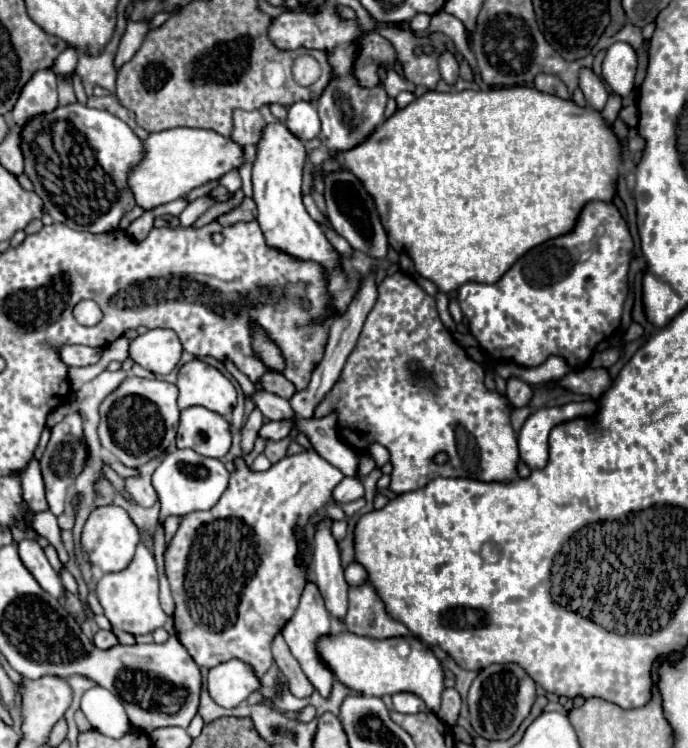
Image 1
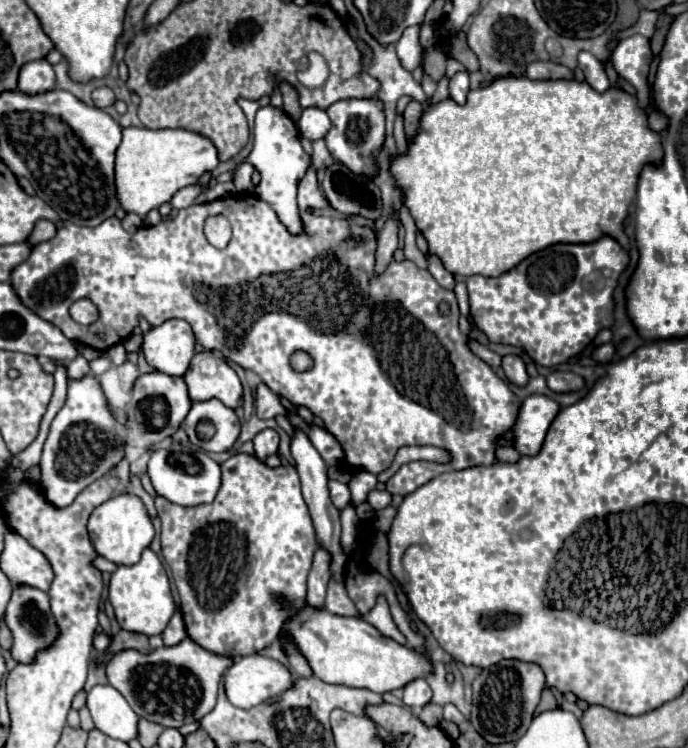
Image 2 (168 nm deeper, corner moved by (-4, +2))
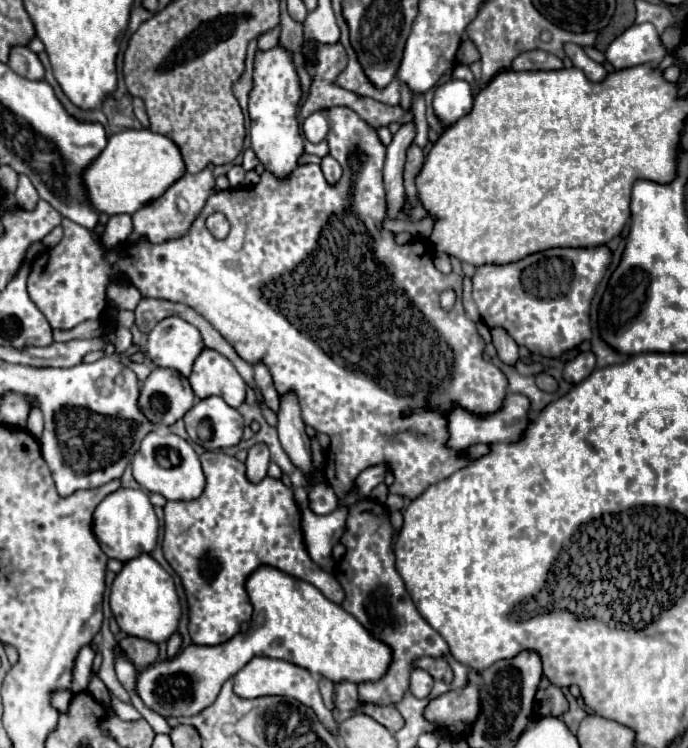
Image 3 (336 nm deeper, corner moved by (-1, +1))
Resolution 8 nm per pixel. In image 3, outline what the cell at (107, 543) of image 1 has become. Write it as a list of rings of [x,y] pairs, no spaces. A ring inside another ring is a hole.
[[[119,488],[109,494],[93,512],[93,532],[107,554],[107,558],[115,558],[119,562],[127,562],[137,558],[139,554],[149,554],[157,544],[159,522],[155,510],[149,502],[149,496],[143,490]]]

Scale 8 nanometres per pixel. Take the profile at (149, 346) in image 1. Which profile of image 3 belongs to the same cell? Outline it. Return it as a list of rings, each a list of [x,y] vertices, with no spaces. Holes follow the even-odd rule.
[[[177,316],[161,320],[147,336],[149,360],[161,368],[173,368],[185,378],[191,374],[193,360],[203,348],[199,330]]]

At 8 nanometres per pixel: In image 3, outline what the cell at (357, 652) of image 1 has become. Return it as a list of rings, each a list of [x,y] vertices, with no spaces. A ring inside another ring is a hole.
[[[261,566],[247,580],[247,594],[255,610],[245,634],[237,634],[219,646],[189,644],[175,658],[155,662],[137,672],[135,692],[147,708],[163,718],[195,716],[215,702],[223,682],[237,674],[253,656],[287,660],[315,676],[321,674],[333,684],[377,682],[387,674],[391,648],[371,636],[349,612],[327,600],[313,584]]]

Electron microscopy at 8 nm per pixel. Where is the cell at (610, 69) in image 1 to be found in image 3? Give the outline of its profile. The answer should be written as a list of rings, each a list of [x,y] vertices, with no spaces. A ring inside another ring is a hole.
[[[645,22],[639,26],[631,26],[621,36],[617,36],[607,48],[605,56],[615,70],[639,64],[655,66],[659,64],[659,60],[663,60],[663,44],[653,24]]]

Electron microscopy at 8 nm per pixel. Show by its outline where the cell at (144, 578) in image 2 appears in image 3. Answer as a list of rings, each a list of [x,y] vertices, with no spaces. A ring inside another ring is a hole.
[[[141,554],[123,564],[111,586],[111,610],[125,634],[151,642],[165,642],[177,630],[181,616],[173,578],[149,554]]]

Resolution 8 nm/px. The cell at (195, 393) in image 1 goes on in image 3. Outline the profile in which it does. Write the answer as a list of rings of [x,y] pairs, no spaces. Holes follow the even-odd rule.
[[[209,348],[197,356],[189,384],[197,398],[221,396],[233,408],[245,400],[245,380],[225,356]]]

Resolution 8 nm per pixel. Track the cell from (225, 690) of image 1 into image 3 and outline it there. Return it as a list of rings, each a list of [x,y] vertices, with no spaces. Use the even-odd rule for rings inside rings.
[[[257,656],[253,660],[249,660],[235,676],[233,676],[233,692],[239,698],[245,700],[253,700],[259,696],[285,696],[285,698],[295,698],[305,706],[313,706],[313,710],[317,712],[317,716],[321,718],[321,722],[325,722],[325,726],[329,726],[329,730],[337,732],[337,724],[331,716],[331,710],[325,708],[321,694],[319,694],[319,686],[317,686],[317,678],[313,678],[305,668],[299,668],[291,662],[285,660],[273,660],[273,658],[263,658]]]

